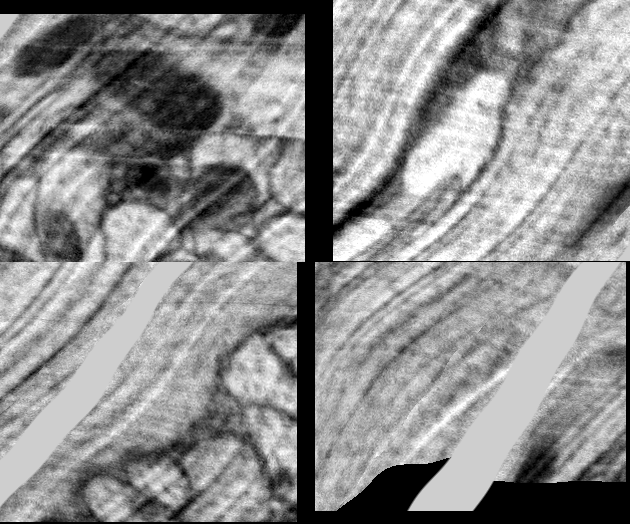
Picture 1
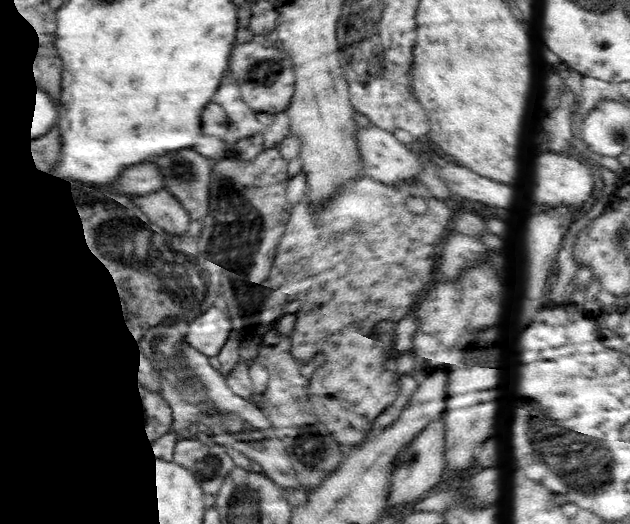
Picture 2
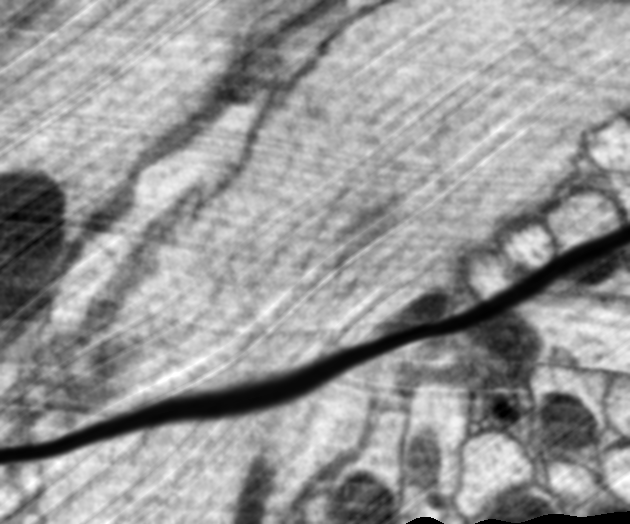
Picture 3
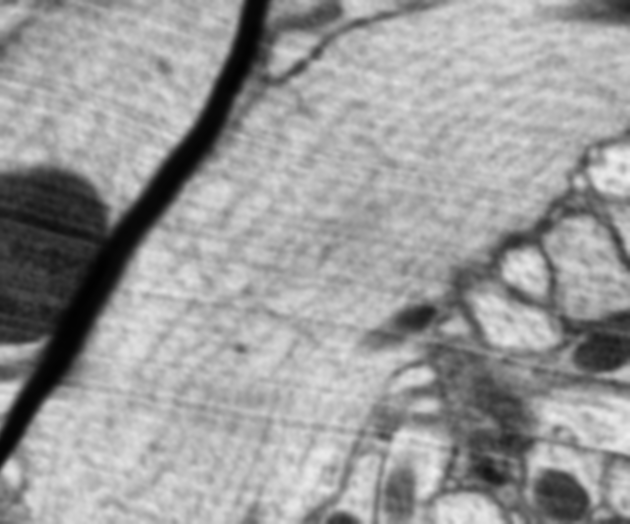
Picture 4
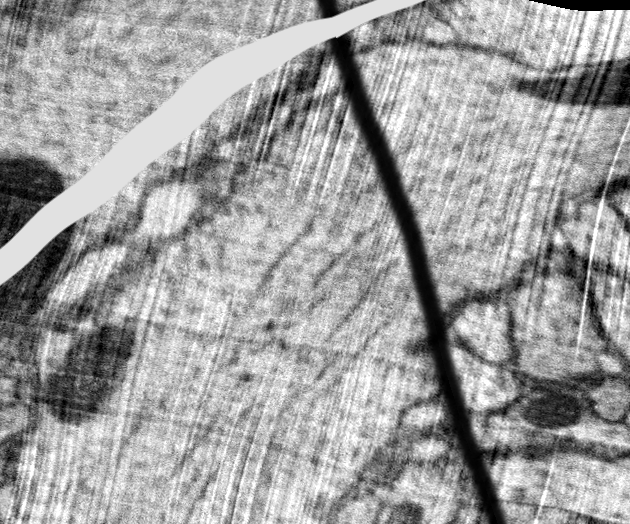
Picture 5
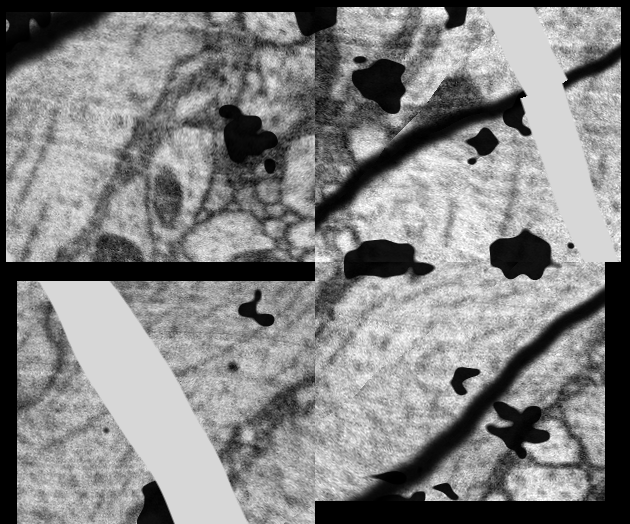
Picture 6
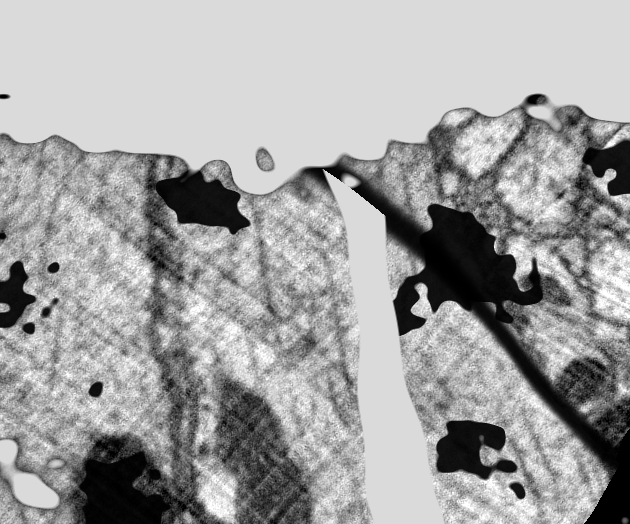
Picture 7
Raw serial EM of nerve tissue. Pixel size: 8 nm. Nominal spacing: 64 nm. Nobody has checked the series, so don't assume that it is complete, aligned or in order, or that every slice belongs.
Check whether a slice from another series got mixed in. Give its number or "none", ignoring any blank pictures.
2

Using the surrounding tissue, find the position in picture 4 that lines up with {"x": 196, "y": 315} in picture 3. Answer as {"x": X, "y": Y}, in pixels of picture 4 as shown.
{"x": 153, "y": 284}

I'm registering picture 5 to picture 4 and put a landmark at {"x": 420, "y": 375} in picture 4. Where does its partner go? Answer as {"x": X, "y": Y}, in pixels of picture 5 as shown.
{"x": 426, "y": 416}

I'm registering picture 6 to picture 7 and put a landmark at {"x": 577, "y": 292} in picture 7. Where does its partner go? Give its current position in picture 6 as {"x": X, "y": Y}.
{"x": 184, "y": 216}

